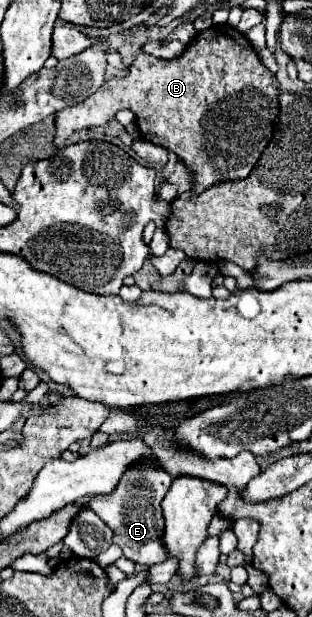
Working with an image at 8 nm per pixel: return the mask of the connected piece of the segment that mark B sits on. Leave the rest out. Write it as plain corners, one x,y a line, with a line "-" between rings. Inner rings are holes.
214,25
198,33
176,59
160,59
148,53
140,53
132,63
126,77
112,77
94,95
76,107
66,107
56,113
56,147
64,147
64,141
82,129
106,125
120,109
136,113
138,127
146,141
174,151
194,171
194,191
204,191
214,183
244,179
254,169
264,147
272,137
272,123
278,115
278,83
250,41
232,29
230,25

